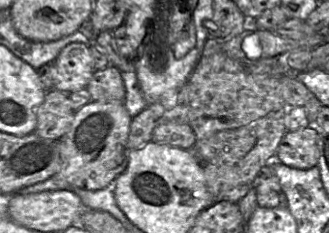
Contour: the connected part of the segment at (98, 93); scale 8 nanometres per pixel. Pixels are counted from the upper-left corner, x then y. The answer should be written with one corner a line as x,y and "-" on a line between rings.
113,65
96,70
87,89
92,101
101,103
124,102
126,95
121,71

